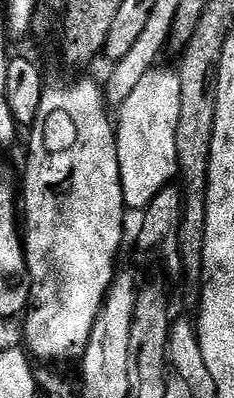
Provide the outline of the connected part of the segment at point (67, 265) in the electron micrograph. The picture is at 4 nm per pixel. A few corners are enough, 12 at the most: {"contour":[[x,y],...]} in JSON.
{"contour":[[92,78],[30,127],[23,345],[83,357],[118,272],[116,126]]}

